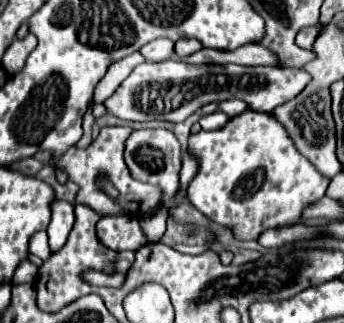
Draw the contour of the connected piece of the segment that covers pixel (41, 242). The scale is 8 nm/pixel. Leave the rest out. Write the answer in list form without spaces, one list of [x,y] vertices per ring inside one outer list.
[[[38,232],[34,238],[32,238],[32,242],[30,242],[30,252],[34,254],[34,256],[38,256],[40,260],[48,260],[50,258],[50,244],[48,244],[48,236],[46,236],[46,232]]]

